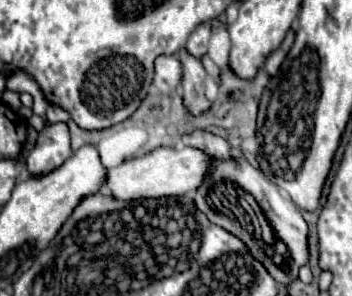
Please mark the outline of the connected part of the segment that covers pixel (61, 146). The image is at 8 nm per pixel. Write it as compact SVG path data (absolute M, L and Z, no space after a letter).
M56 122L50 128L44 128L38 134L34 150L26 158L26 170L30 174L50 174L50 170L58 170L62 162L72 154L70 150L70 134L64 122Z

